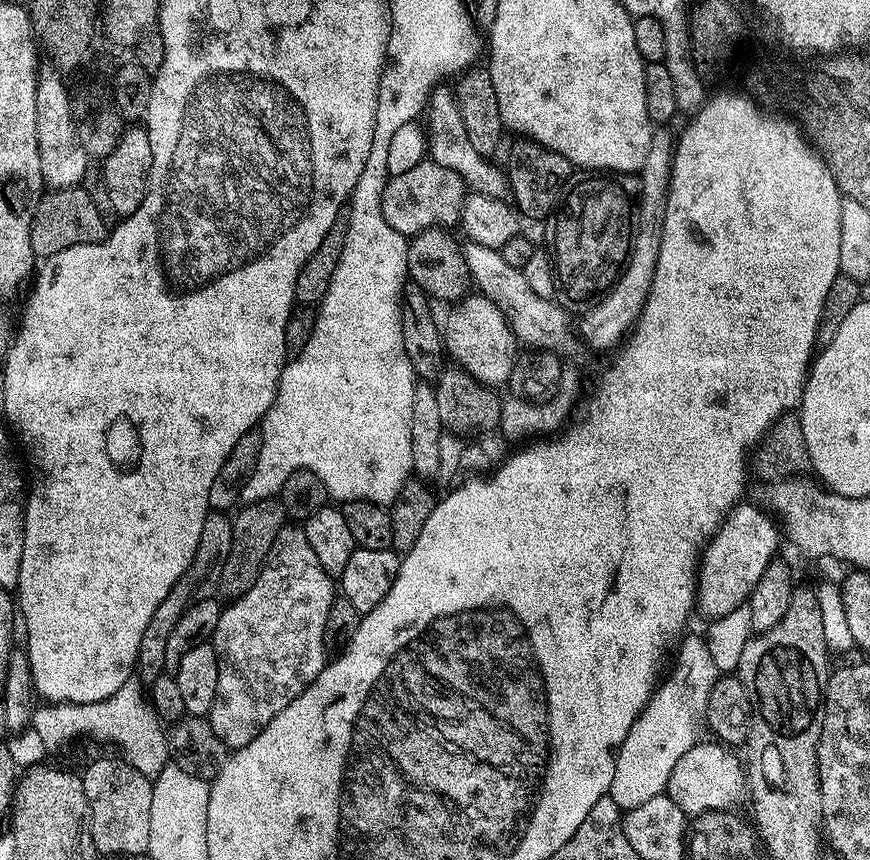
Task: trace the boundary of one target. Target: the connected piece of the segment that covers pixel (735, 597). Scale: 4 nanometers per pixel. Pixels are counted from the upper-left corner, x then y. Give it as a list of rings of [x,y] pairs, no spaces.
[[[747,502],[741,503],[725,516],[719,530],[704,545],[698,560],[696,604],[708,618],[725,616],[741,607],[754,590],[758,578],[762,578],[762,570],[766,570],[772,557],[777,555],[778,528],[773,517],[765,512],[759,512]]]

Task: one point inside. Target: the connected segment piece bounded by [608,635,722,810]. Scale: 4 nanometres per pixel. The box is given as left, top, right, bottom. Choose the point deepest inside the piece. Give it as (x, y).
(666, 727)

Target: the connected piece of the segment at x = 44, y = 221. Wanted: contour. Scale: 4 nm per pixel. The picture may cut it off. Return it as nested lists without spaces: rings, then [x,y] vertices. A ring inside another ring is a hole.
[[[82,187],[57,188],[41,195],[30,226],[30,246],[33,257],[47,258],[66,250],[70,246],[101,244],[108,235],[109,225],[104,225],[106,216],[98,212],[90,194]]]

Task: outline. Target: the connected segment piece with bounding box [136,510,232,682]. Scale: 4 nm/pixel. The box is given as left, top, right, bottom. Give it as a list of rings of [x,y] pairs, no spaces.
[[[209,511],[206,522],[202,522],[202,534],[198,537],[198,548],[191,566],[178,578],[178,582],[174,582],[174,586],[166,594],[166,598],[162,598],[162,603],[158,605],[158,610],[154,610],[154,614],[142,634],[142,642],[138,645],[138,658],[136,659],[138,676],[141,681],[151,682],[164,672],[166,642],[174,631],[174,625],[177,624],[178,618],[182,618],[182,614],[186,614],[186,610],[190,606],[194,606],[194,602],[211,597],[217,591],[220,582],[220,568],[224,564],[226,554],[230,554],[231,545],[231,519],[223,511]]]

